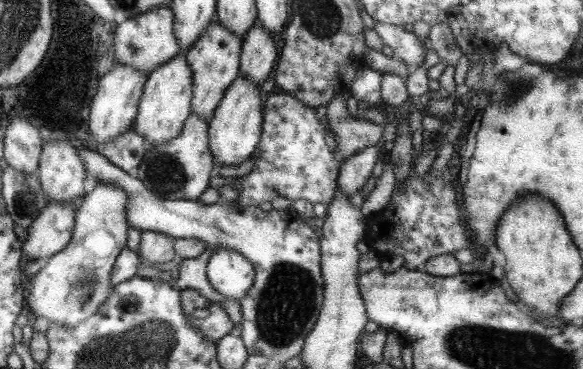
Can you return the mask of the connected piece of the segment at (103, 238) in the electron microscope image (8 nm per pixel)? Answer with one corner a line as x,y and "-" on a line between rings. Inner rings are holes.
106,182
96,183
90,193
78,200
69,243
52,254
30,279
29,294
23,299
30,318
43,317
49,323
71,327
96,313
111,291
109,279
115,258
126,246
129,225
125,204
127,195
123,189

